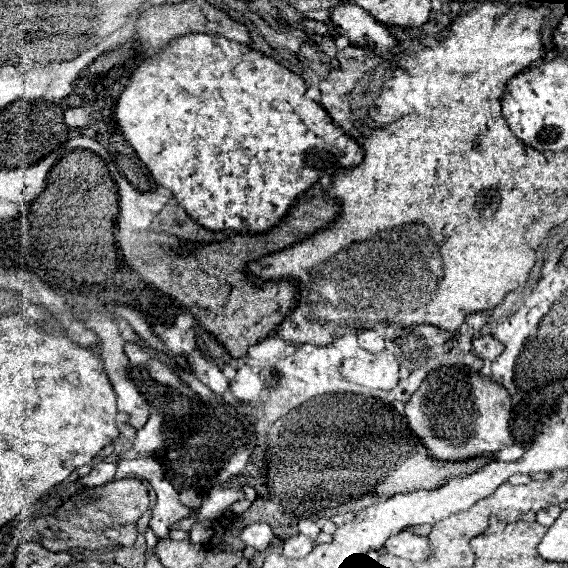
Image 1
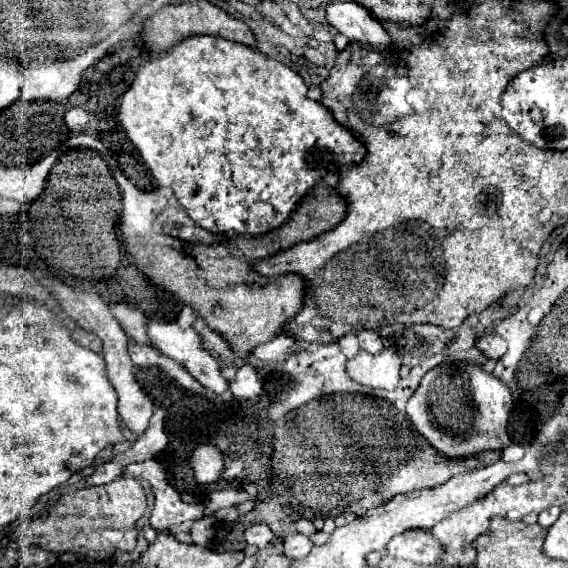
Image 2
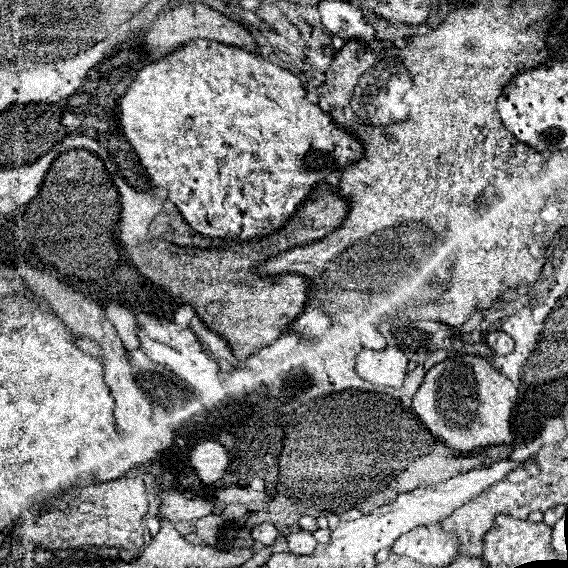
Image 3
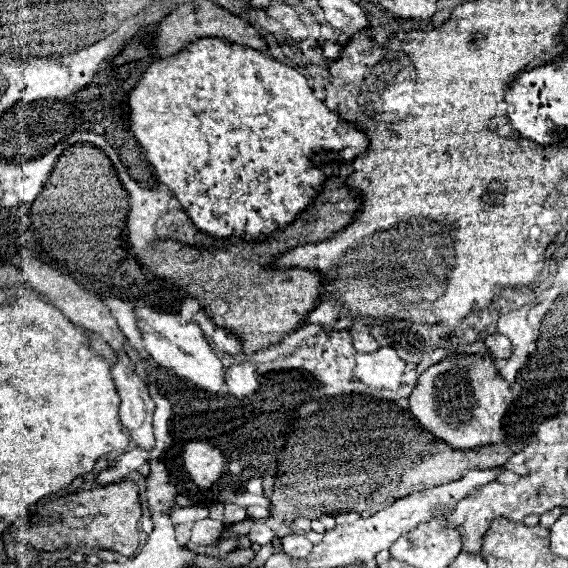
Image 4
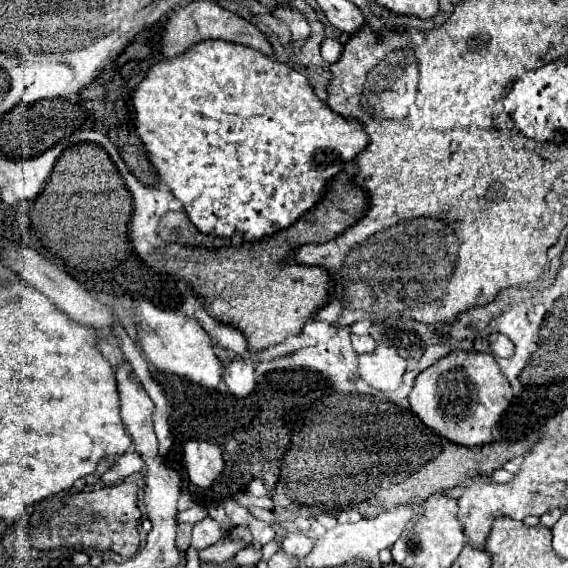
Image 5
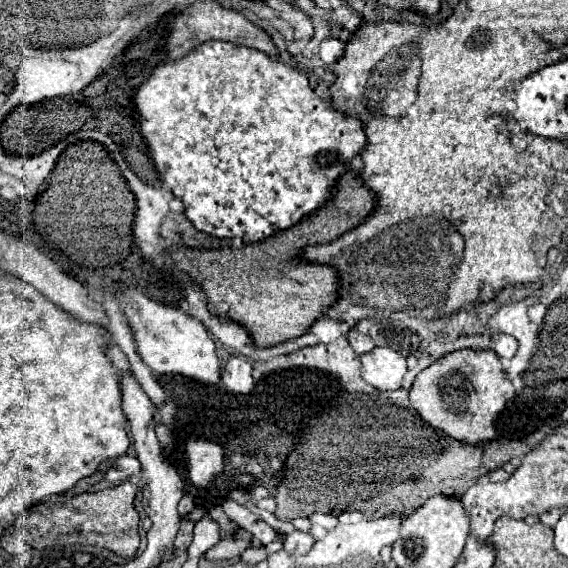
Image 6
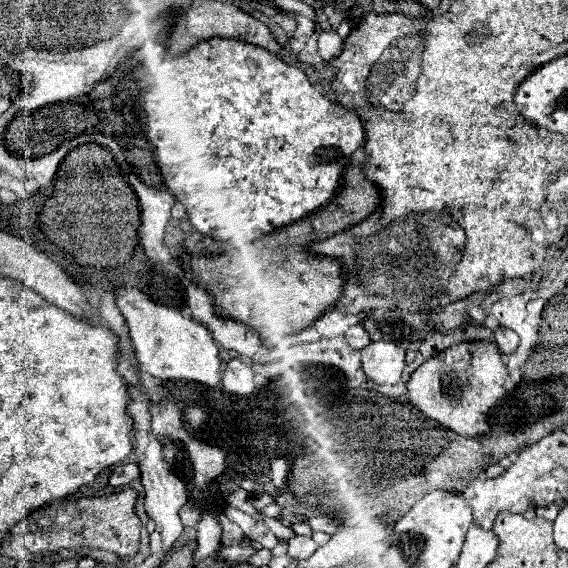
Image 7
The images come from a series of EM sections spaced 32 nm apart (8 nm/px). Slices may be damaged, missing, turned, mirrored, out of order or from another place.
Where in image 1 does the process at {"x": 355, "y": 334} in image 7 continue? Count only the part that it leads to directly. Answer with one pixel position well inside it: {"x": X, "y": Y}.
{"x": 373, "y": 342}

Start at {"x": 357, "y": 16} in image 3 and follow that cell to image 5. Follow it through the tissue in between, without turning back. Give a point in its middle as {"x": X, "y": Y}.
{"x": 340, "y": 12}

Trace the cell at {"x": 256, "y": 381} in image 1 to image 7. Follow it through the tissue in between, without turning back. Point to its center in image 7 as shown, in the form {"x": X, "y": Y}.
{"x": 238, "y": 378}

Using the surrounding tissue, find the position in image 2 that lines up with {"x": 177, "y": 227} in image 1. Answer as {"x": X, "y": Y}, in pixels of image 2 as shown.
{"x": 177, "y": 227}

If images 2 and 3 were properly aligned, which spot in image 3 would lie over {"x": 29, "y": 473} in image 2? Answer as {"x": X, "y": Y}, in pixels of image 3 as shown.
{"x": 25, "y": 477}

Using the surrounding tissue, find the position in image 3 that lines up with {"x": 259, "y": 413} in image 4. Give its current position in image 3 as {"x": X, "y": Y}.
{"x": 263, "y": 410}

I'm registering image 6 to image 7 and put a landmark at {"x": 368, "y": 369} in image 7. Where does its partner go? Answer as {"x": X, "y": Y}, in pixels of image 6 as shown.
{"x": 370, "y": 374}

